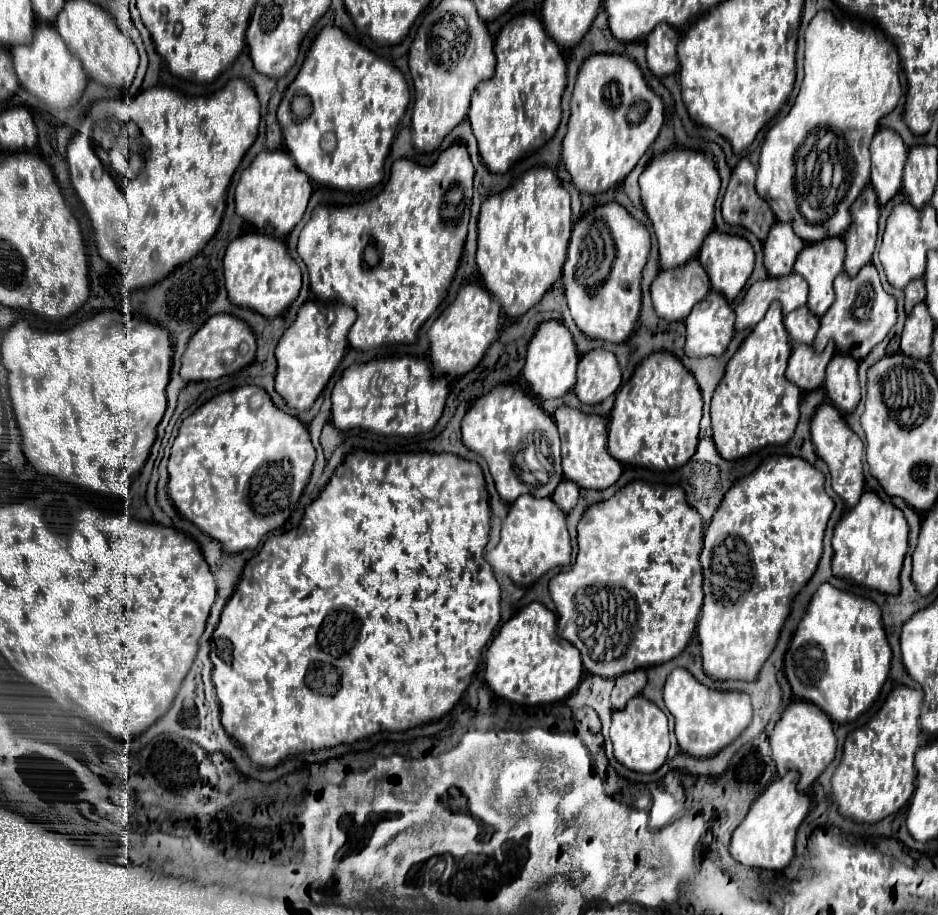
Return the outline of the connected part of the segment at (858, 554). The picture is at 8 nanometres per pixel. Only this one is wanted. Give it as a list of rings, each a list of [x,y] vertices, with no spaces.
[[[863,492],[859,504],[845,512],[835,526],[833,574],[885,594],[897,594],[899,572],[907,554],[907,534],[909,526],[899,508],[883,502],[875,492]]]

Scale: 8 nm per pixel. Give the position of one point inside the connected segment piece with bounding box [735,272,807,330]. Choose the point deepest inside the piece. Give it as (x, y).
(791, 290)

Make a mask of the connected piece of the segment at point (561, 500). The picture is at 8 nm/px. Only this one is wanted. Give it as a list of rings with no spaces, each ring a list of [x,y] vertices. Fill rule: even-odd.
[[[561,480],[559,488],[555,488],[553,496],[555,504],[567,514],[575,504],[577,504],[577,498],[579,498],[579,486],[575,486],[571,480]]]

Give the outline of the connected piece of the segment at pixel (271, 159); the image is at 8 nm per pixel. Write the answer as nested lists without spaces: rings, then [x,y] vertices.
[[[263,150],[239,178],[239,184],[235,188],[235,212],[253,224],[259,232],[267,232],[267,236],[275,238],[285,238],[303,218],[311,190],[313,188],[309,176],[295,166],[295,160],[291,160],[291,154],[287,150]]]

